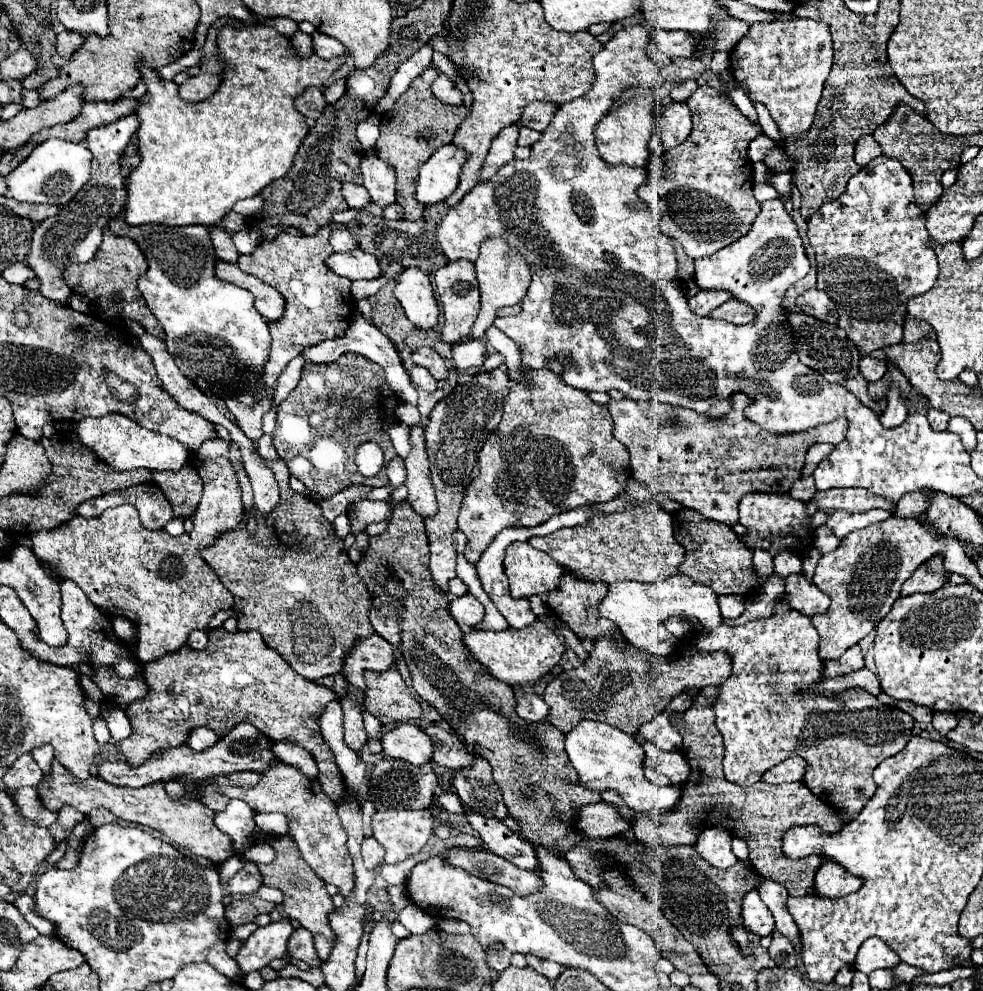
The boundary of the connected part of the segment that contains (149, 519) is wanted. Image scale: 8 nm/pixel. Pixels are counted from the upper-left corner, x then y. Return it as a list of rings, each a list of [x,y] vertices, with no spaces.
[[[154,482],[115,490],[104,496],[92,498],[78,506],[78,514],[84,514],[84,518],[96,518],[104,510],[125,503],[136,507],[140,514],[140,522],[148,530],[162,530],[164,524],[174,518],[174,510],[172,510],[168,498]]]

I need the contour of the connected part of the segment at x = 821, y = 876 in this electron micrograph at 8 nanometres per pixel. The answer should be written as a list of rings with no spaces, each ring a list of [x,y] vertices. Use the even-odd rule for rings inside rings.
[[[826,860],[816,872],[814,892],[828,896],[828,898],[842,898],[846,894],[860,890],[862,884],[864,884],[864,880],[860,876],[850,874],[834,860]]]

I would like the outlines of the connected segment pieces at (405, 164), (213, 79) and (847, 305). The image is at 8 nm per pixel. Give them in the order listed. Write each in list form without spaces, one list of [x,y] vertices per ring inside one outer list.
[[[428,68],[422,72],[410,88],[398,98],[394,108],[382,114],[380,122],[380,138],[376,142],[376,156],[390,164],[396,172],[396,202],[404,208],[404,218],[414,222],[424,214],[424,204],[416,200],[416,180],[418,168],[440,148],[442,144],[452,142],[460,124],[468,116],[466,106],[446,106],[432,94],[432,80],[436,80],[438,68]]]
[[[198,74],[188,78],[180,86],[180,98],[186,102],[200,102],[214,94],[214,90],[220,86],[222,76],[220,74]]]
[[[878,156],[864,166],[850,178],[840,198],[822,204],[822,208],[808,218],[808,240],[816,252],[816,288],[824,290],[836,304],[840,314],[838,326],[848,332],[848,338],[866,354],[898,344],[902,340],[908,300],[928,292],[938,276],[936,252],[928,242],[926,216],[914,202],[912,180],[904,166],[888,156]]]

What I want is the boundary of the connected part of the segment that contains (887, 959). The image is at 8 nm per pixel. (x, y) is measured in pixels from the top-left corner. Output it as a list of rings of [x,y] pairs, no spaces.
[[[868,938],[862,942],[862,946],[856,952],[854,968],[864,970],[876,970],[876,968],[892,968],[900,962],[900,958],[880,940],[880,938]]]

